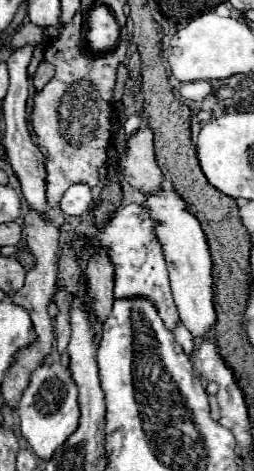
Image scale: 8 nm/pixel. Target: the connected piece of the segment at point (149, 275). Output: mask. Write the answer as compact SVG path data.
M139 204L125 206L103 228L103 232L93 238L93 242L97 246L109 250L111 262L115 264L115 298L145 296L145 298L153 300L165 326L169 330L173 330L179 320L179 314L177 314L177 308L175 308L175 302L171 296L165 258L161 252L161 244L157 242L157 238L153 234L153 220L149 218L149 212Z

